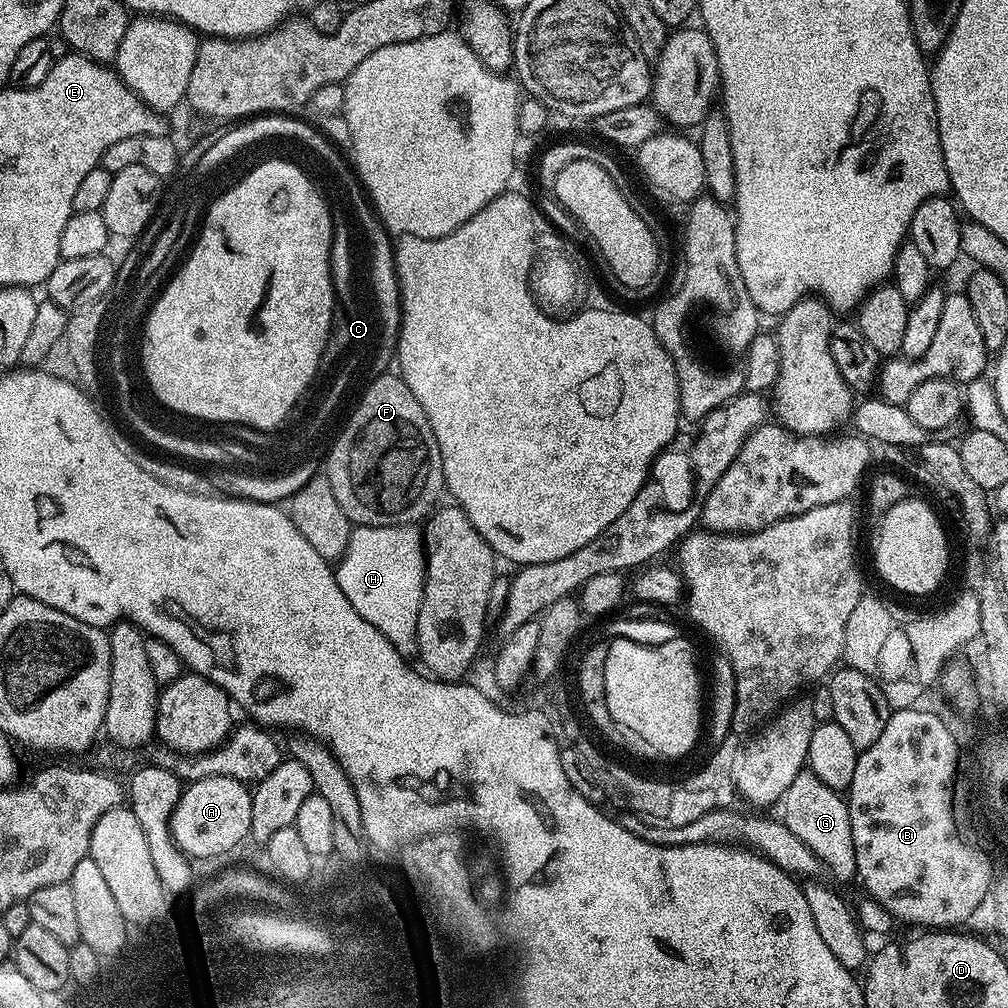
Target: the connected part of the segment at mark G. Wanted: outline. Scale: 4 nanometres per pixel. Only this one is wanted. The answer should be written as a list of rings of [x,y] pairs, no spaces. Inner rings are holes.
[[[802,771],[796,775],[794,782],[785,790],[782,797],[785,826],[817,856],[821,865],[836,880],[857,879],[856,859],[854,858],[854,834],[850,830],[850,810],[847,799],[837,789],[826,786],[813,772]]]

